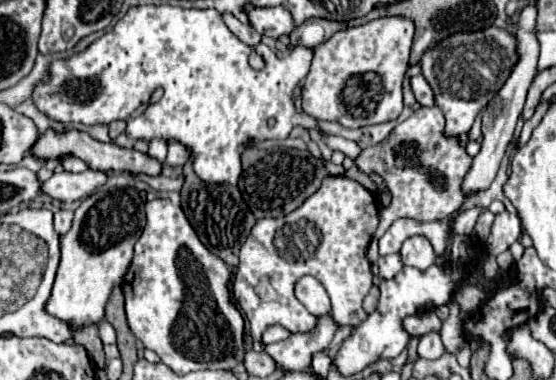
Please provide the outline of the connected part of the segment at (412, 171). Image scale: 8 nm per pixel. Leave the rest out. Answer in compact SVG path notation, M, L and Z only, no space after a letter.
M432 106L416 108L414 116L398 124L384 142L364 148L354 164L360 172L378 174L392 194L392 204L380 212L380 226L374 234L380 238L398 218L434 222L458 210L466 200L460 184L472 164L472 158L468 156L466 148L458 144L458 136L450 138L444 134L442 110Z

